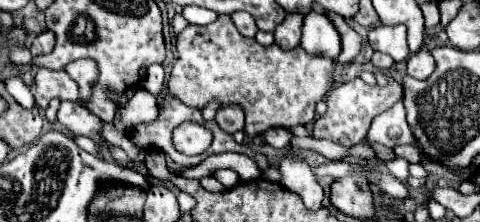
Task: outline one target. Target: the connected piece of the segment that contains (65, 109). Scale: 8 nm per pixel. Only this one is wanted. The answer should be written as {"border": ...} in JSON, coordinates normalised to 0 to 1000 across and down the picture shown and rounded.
{"border":[[[131,455],[125,464],[125,486],[121,486],[121,550],[129,568],[138,568],[146,595],[154,604],[171,604],[171,613],[188,613],[192,631],[200,631],[200,649],[208,658],[213,676],[213,653],[208,640],[208,541],[196,523],[196,514],[183,514],[183,495],[175,505],[175,482],[167,468],[167,455]]]}

